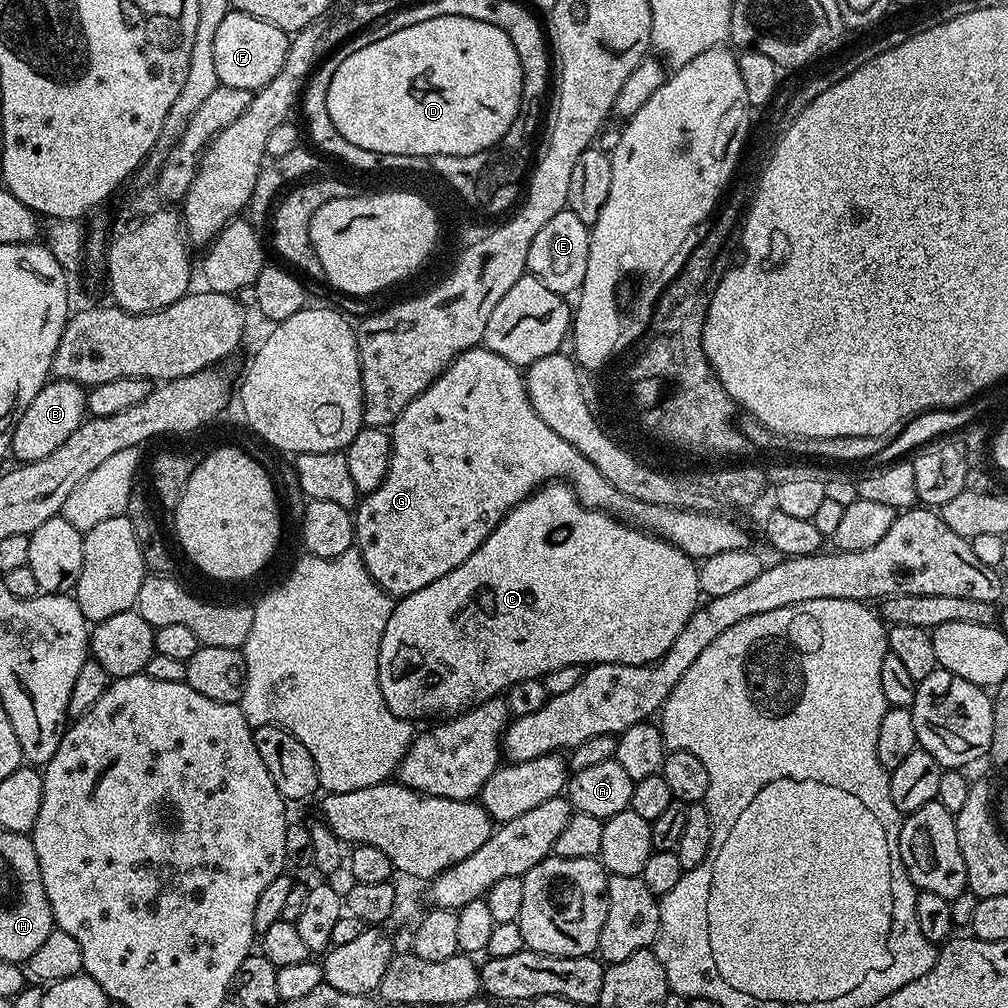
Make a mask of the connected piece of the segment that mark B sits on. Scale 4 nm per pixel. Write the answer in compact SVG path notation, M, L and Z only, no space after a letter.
M49 379L38 394L34 394L34 402L26 406L22 418L12 431L12 446L10 449L13 457L22 464L38 462L38 458L46 458L53 450L58 450L74 430L83 424L88 410L88 394L85 385L75 384L72 380Z

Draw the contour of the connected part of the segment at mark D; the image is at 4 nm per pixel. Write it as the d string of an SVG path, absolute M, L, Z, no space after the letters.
M439 16L354 50L334 70L326 109L346 142L376 151L379 156L469 156L494 147L510 130L520 112L523 81L518 50L498 26L474 18Z

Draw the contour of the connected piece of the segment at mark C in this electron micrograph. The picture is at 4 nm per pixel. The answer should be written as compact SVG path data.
M549 482L511 508L486 542L482 542L482 546L478 546L478 550L474 550L462 566L430 582L430 586L422 586L422 590L414 590L414 594L401 596L393 603L390 622L386 622L378 650L378 686L386 706L398 718L409 722L443 722L453 716L461 716L477 704L497 699L507 693L514 682L539 680L554 670L562 670L562 666L655 664L666 654L666 650L670 650L670 646L674 646L674 638L682 634L682 626L686 626L686 622L696 613L701 600L698 564L691 556L675 548L669 540L645 532L615 515L601 512L599 508L587 508L567 483Z

